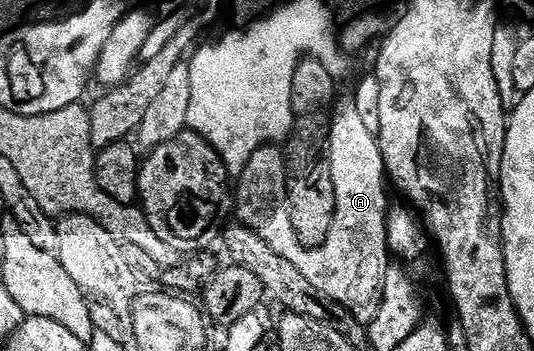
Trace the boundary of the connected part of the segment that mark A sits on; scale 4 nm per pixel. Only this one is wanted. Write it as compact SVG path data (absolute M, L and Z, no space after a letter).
M347 97L340 104L338 103L333 106L335 109L331 118L332 148L329 155L332 158L333 183L336 190L336 212L325 243L310 249L300 246L288 212L287 169L285 156L279 146L265 145L250 157L244 171L238 176L240 184L234 187L234 207L236 203L236 211L240 214L237 215L239 222L249 227L258 237L262 237L262 240L266 241L275 253L284 257L286 261L290 261L302 273L302 276L310 281L321 297L344 306L361 321L370 321L380 308L380 300L383 298L383 281L390 266L388 249L388 212L390 210L388 187L390 191L390 183L386 178L379 138L366 129L365 122L358 113L358 105L352 97Z

